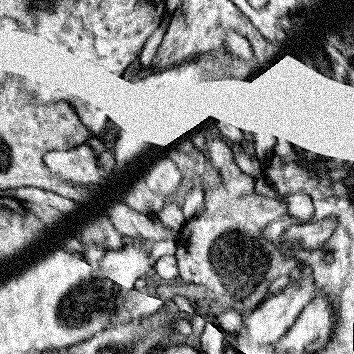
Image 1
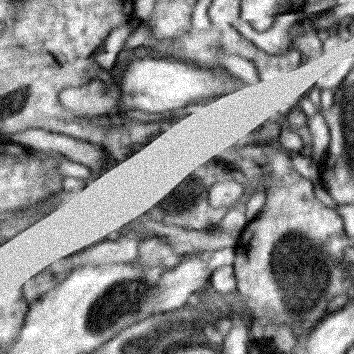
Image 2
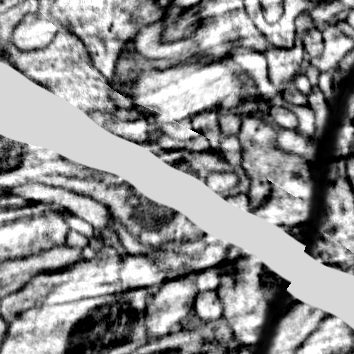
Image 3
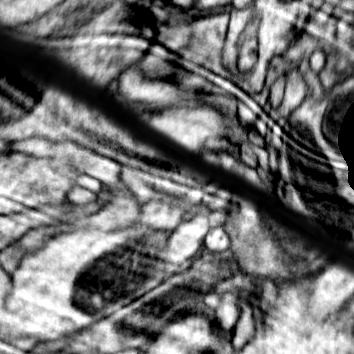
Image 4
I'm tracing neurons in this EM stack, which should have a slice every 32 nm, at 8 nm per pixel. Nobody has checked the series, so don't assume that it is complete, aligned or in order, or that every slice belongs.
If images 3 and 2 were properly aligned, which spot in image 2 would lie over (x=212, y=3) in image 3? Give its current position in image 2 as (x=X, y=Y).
(x=163, y=22)

